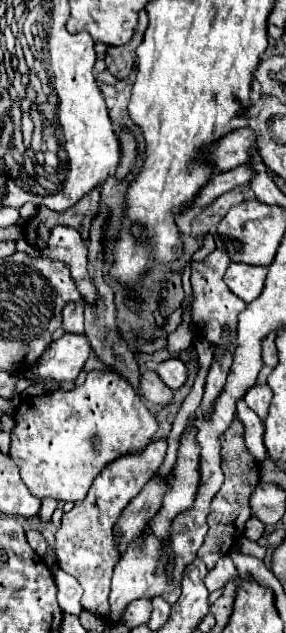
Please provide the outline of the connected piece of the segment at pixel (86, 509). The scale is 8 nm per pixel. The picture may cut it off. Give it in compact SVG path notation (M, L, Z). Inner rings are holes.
M156 440L156 442L150 442L140 454L128 454L114 460L114 464L108 464L94 480L88 496L82 502L78 502L68 514L62 516L62 528L56 532L56 560L60 568L66 574L74 576L82 586L84 590L80 600L82 608L102 616L110 612L110 606L108 606L110 578L118 562L112 526L116 524L126 504L144 488L144 484L150 478L156 476L166 450L168 450L168 442Z

